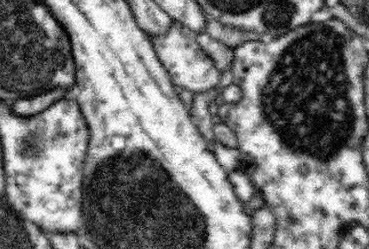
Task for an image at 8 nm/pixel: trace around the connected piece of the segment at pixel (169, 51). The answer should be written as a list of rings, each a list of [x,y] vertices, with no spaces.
[[[171,19],[165,33],[159,33],[158,36],[149,38],[178,90],[188,89],[194,93],[199,93],[217,86],[220,78],[219,70],[217,70],[213,59],[201,49],[195,32],[189,26],[179,22],[177,19]]]

